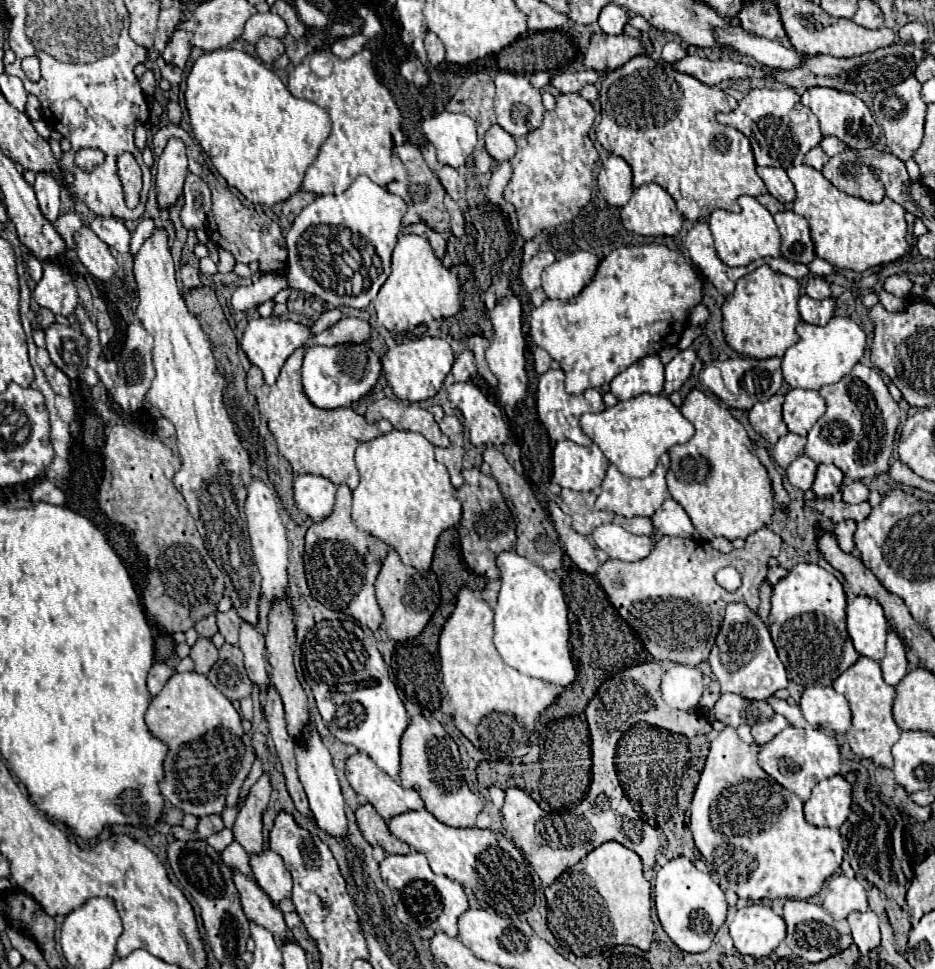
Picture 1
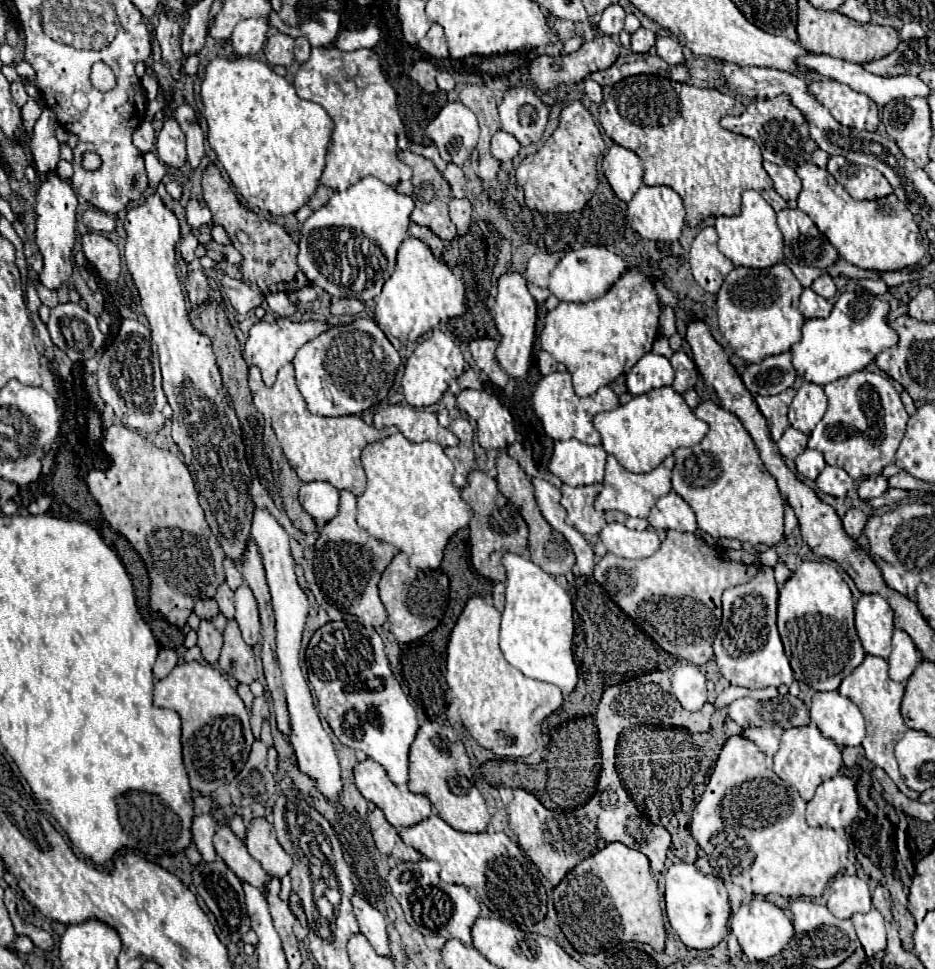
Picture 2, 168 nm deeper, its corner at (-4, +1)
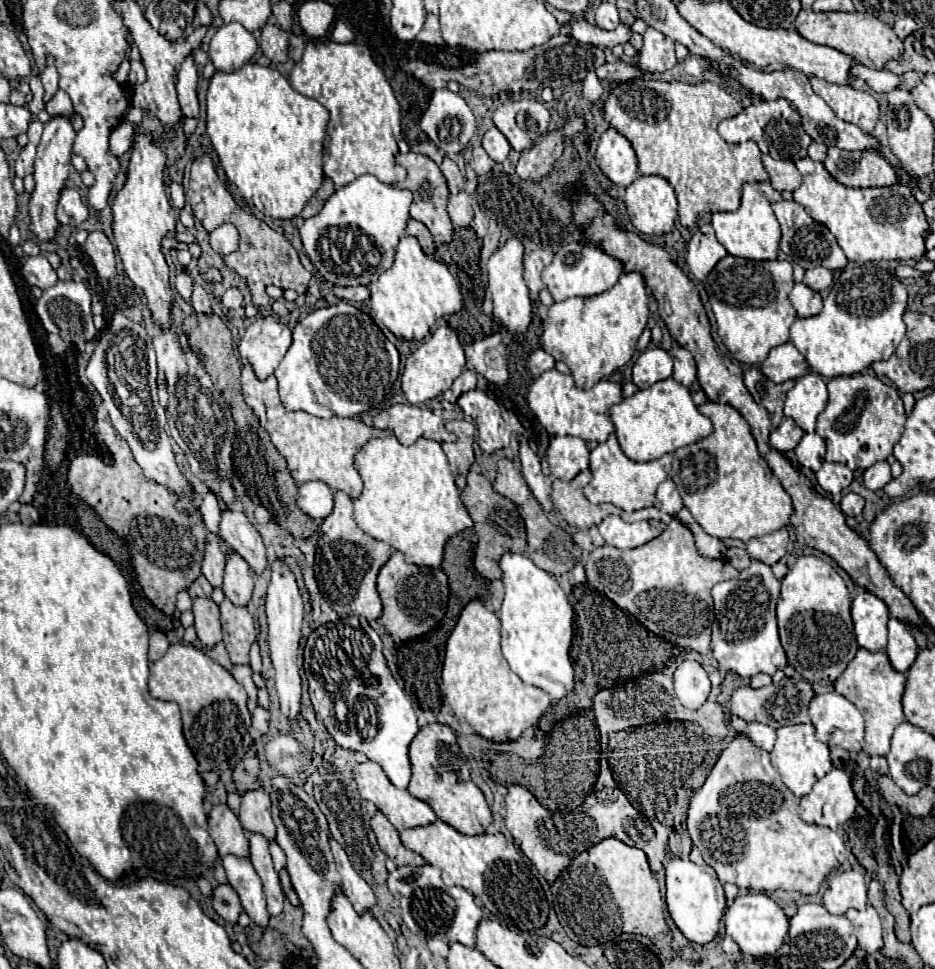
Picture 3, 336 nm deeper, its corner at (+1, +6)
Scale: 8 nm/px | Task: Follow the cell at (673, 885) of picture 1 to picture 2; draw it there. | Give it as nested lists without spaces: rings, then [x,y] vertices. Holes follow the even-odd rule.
[[[675,863],[667,869],[665,875],[665,901],[667,901],[667,917],[679,939],[691,949],[711,949],[715,947],[729,931],[727,921],[731,915],[731,907],[727,901],[727,889],[721,879],[713,875],[703,875],[691,863]]]

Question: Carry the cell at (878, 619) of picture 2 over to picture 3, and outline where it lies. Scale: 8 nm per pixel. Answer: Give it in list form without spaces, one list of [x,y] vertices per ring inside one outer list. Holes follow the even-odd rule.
[[[860,592],[852,600],[852,620],[858,646],[880,652],[886,648],[886,622],[888,608],[872,592]]]

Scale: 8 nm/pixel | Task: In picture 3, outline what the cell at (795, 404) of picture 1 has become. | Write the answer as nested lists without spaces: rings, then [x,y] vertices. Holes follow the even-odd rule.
[[[808,372],[796,380],[796,386],[786,394],[784,416],[792,418],[804,432],[814,432],[816,416],[824,410],[828,392],[822,376]]]

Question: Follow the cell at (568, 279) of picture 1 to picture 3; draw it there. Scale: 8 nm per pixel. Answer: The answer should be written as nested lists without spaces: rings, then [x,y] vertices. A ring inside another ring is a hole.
[[[566,244],[562,246],[554,260],[544,268],[542,272],[542,280],[548,286],[554,302],[562,302],[566,298],[574,298],[574,296],[596,296],[606,292],[608,288],[612,288],[620,274],[624,272],[624,264],[612,256],[608,256],[604,250],[600,250],[594,244]]]

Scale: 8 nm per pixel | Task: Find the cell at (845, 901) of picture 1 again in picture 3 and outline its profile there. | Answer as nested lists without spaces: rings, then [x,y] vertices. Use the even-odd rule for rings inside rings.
[[[854,870],[836,872],[832,878],[828,878],[822,904],[830,914],[846,914],[850,908],[864,910],[868,904],[864,876]]]

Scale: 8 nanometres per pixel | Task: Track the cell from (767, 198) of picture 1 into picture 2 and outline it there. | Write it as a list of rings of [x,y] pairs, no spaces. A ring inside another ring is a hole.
[[[767,189],[767,191],[763,191],[761,195],[763,195],[763,199],[765,199],[775,211],[781,211],[781,209],[787,207],[787,201],[785,201],[775,189]]]

